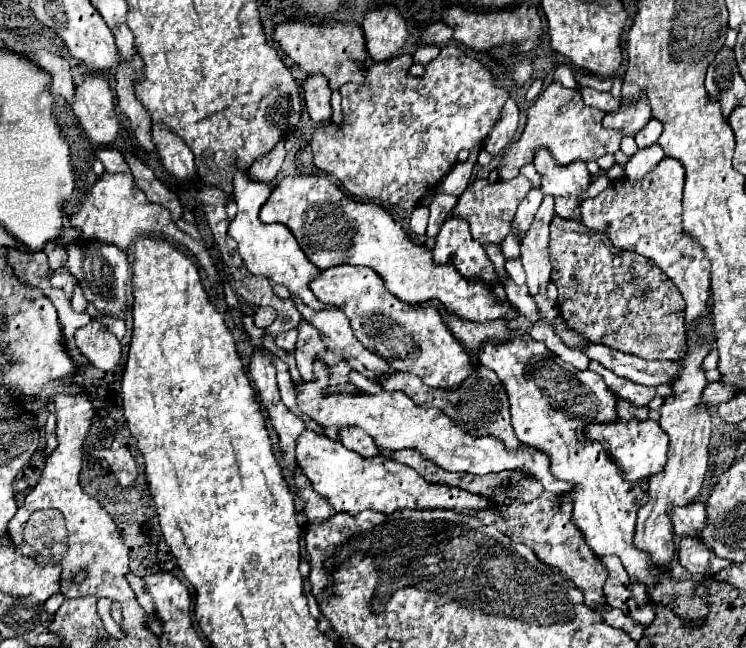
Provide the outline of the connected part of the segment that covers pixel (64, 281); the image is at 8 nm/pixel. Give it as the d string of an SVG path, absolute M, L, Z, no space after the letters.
M65 267L53 271L53 273L49 275L49 283L51 283L53 287L61 287L67 297L71 297L71 295L75 293L75 289L79 287L79 281L77 281Z

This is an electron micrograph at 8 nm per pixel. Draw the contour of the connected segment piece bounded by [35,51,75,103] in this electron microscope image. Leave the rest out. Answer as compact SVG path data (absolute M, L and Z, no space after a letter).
M39 51L35 57L35 63L51 75L51 85L49 85L51 93L61 95L67 103L73 103L75 83L73 83L73 75L67 59L53 55L49 51Z

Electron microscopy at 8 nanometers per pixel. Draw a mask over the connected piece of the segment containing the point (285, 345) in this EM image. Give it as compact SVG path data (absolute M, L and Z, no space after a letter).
M297 329L287 331L287 333L283 333L283 335L279 335L279 337L275 339L277 347L281 347L281 349L285 349L285 351L289 351L289 353L293 353L295 341L297 341Z

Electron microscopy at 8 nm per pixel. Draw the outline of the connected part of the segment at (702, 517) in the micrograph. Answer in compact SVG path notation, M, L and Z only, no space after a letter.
M691 503L689 507L675 507L671 511L671 519L673 519L673 527L675 527L677 537L699 539L703 527L707 525L705 505Z

